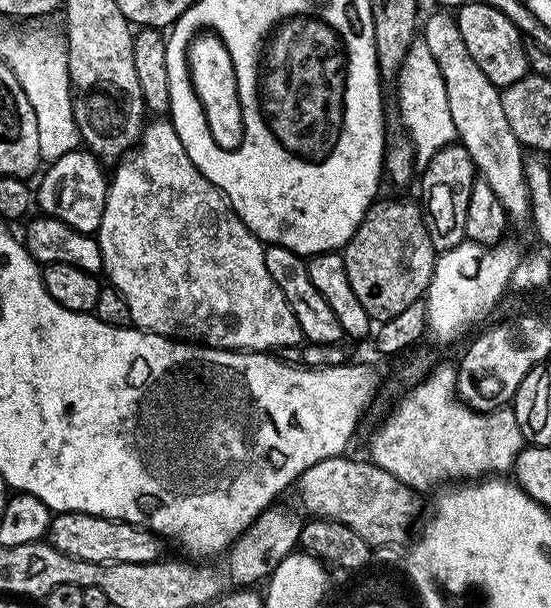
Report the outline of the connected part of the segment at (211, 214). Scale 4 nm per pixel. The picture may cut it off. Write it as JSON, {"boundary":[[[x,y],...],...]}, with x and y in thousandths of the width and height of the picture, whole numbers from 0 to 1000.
{"boundary":[[[270,196],[254,235],[209,276],[181,377],[171,387],[185,411],[187,452],[229,490],[245,538],[309,559],[423,579],[492,581],[501,576],[494,572],[535,574],[546,564],[541,523],[534,523],[519,484],[483,444],[481,403],[432,359],[407,317],[345,266],[310,196]]]}

